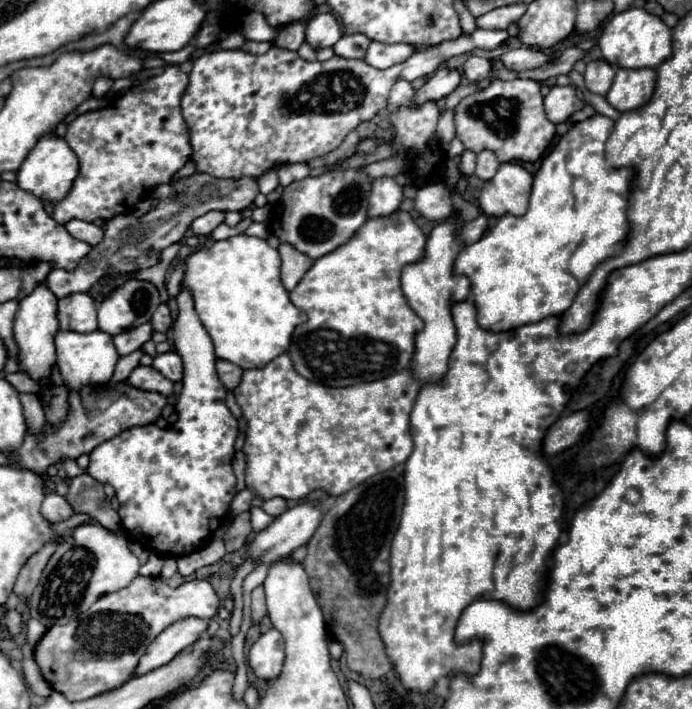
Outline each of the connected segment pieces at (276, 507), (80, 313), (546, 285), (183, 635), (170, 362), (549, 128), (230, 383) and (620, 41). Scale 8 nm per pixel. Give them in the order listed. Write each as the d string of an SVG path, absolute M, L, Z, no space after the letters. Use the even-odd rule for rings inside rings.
M274 497L274 499L264 501L264 503L262 503L262 509L264 509L268 515L278 517L278 515L282 515L282 513L286 511L286 501L284 501L282 497Z
M74 293L60 299L56 315L62 331L92 333L98 329L96 301L90 293Z
M594 115L572 125L552 153L544 157L538 173L534 175L528 213L522 217L500 217L480 241L466 245L458 253L454 273L470 279L478 323L486 331L510 331L552 315L562 315L572 305L578 289L588 281L596 265L622 251L628 235L626 203L634 171L606 169L604 143L612 127L614 121L604 115Z
M188 617L172 623L150 643L150 647L146 649L144 657L136 667L136 675L144 675L162 665L168 665L178 653L188 649L192 643L196 643L198 637L206 633L206 629L208 629L208 621L198 617Z
M168 351L168 353L162 353L162 355L156 355L154 357L154 363L152 363L154 369L158 369L166 379L170 381L182 381L182 375L184 375L184 367L182 367L182 359L176 351Z
M492 79L488 87L464 97L454 109L456 137L468 151L490 149L500 163L526 161L536 163L556 137L556 123L546 117L540 83L532 79Z
M218 361L216 363L216 371L218 371L218 377L222 381L222 385L228 389L228 391L234 391L238 385L240 385L240 379L242 379L242 369L234 363L228 363L228 361Z
M628 9L610 17L598 45L604 59L616 69L656 69L672 55L672 31L656 15L650 15L644 9Z

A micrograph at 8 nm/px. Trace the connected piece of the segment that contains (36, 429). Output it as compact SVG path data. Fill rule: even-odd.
M20 393L20 403L24 407L24 419L26 419L26 429L32 435L42 435L46 427L46 417L44 409L34 393Z

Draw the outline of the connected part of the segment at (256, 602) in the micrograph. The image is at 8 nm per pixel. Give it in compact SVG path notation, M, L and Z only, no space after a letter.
M256 587L252 591L252 621L260 623L266 615L266 603L264 603L264 587Z

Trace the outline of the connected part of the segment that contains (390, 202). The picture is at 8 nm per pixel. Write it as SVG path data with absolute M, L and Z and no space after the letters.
M380 177L372 183L368 199L368 219L394 213L402 203L402 187L392 177Z

